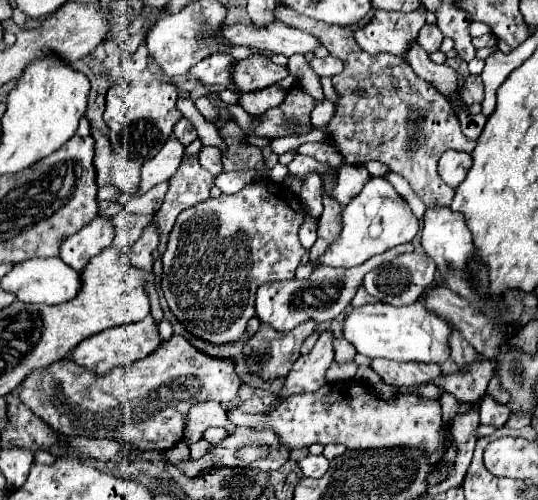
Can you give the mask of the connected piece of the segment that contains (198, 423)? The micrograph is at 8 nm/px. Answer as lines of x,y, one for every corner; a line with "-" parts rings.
204,401
190,409
186,431
184,431
184,441
188,441
188,443
200,441
208,427
226,427
229,433
236,428
233,423
228,423
226,409
220,403

